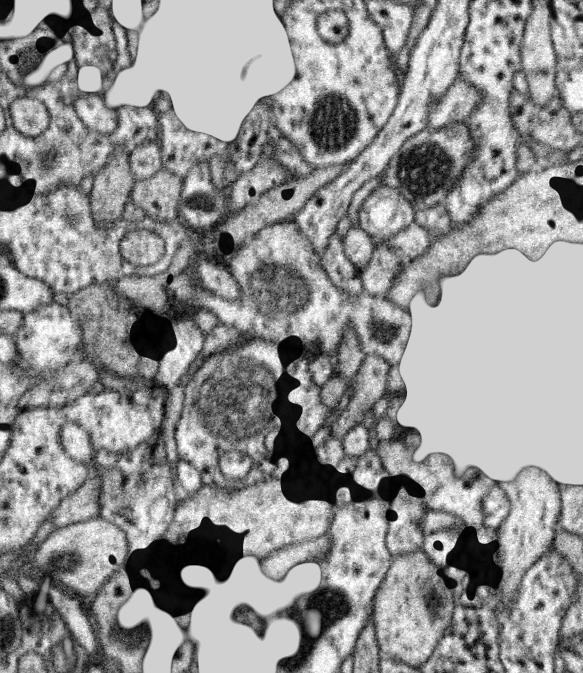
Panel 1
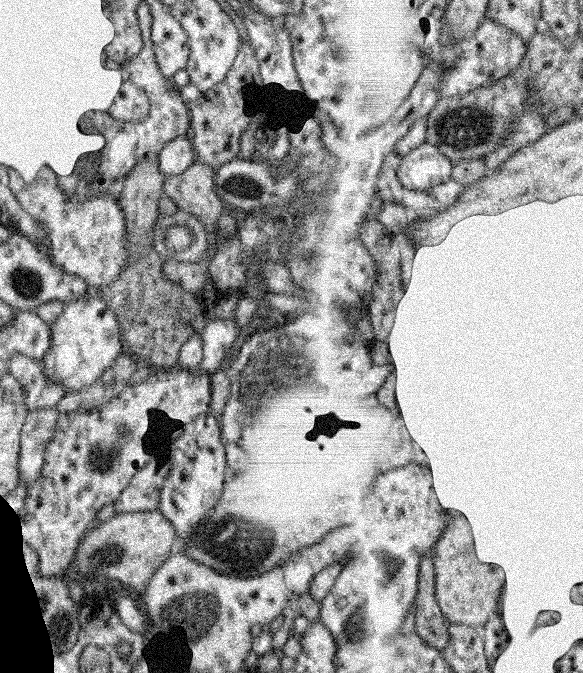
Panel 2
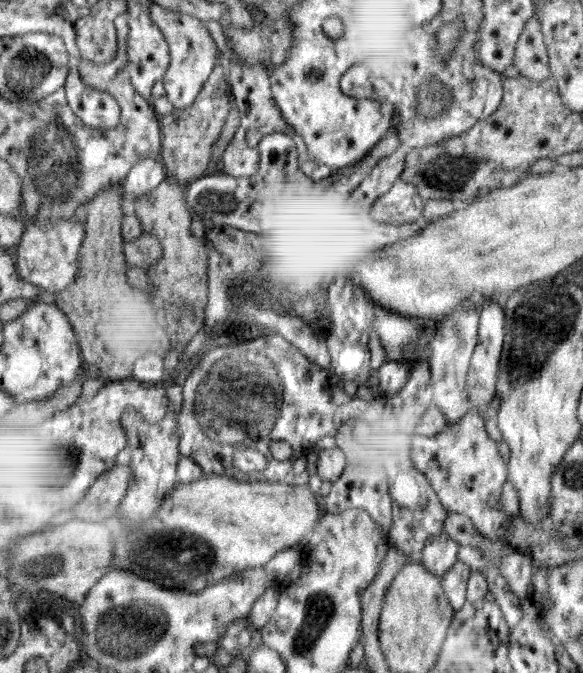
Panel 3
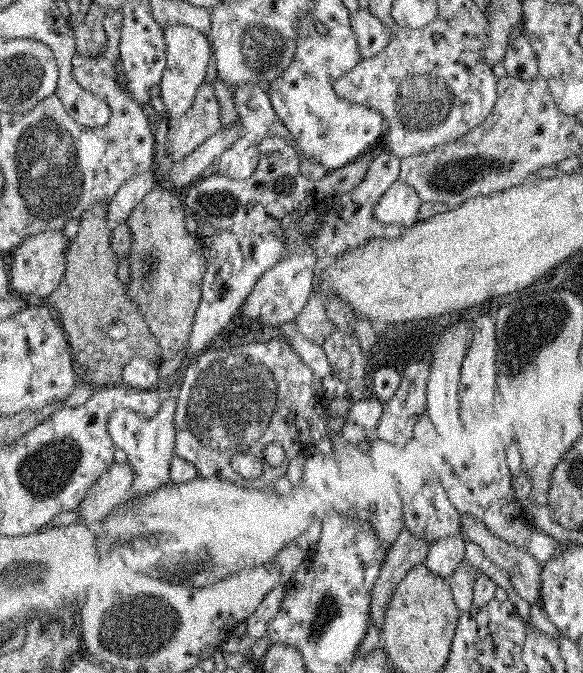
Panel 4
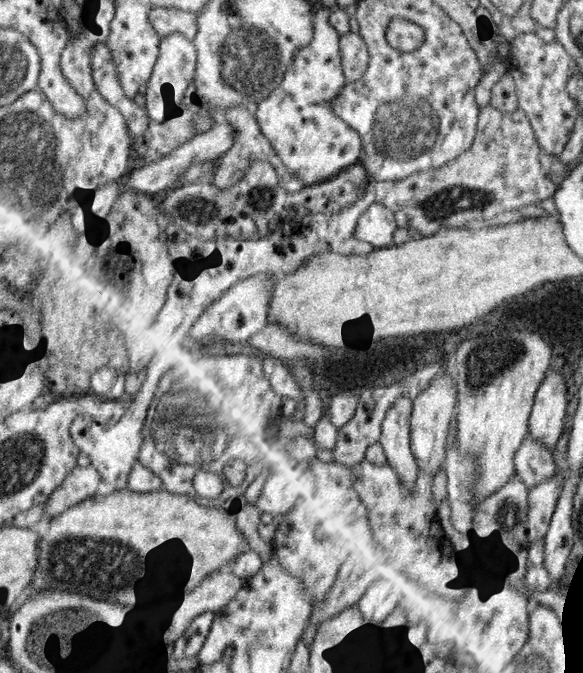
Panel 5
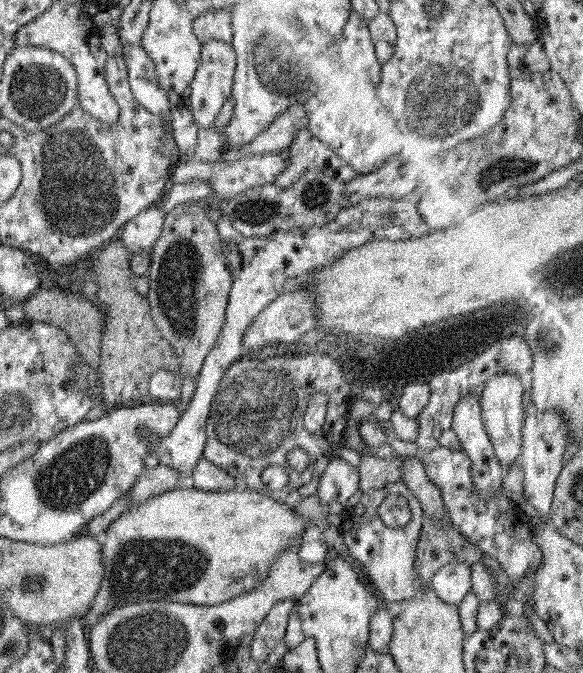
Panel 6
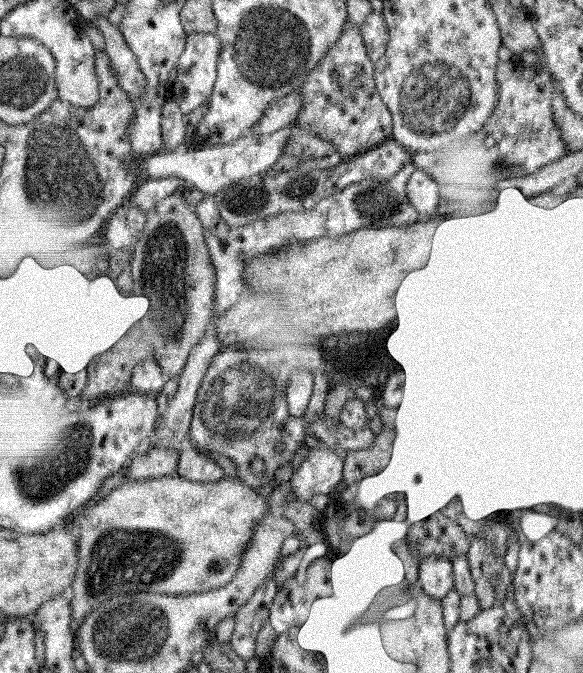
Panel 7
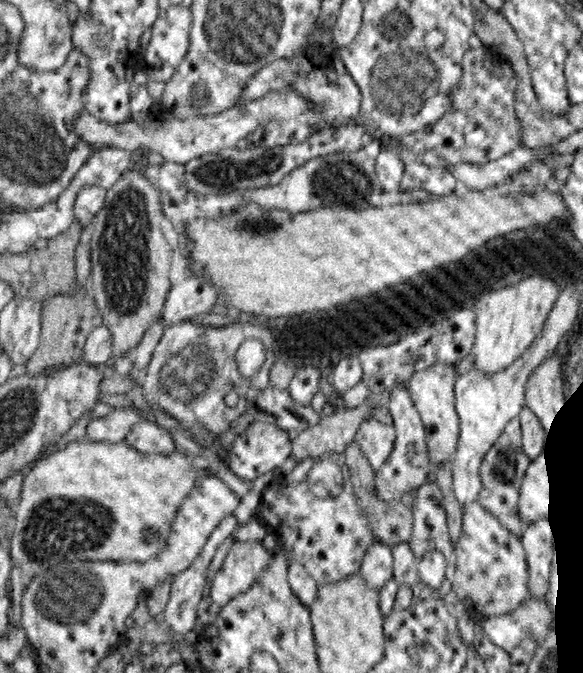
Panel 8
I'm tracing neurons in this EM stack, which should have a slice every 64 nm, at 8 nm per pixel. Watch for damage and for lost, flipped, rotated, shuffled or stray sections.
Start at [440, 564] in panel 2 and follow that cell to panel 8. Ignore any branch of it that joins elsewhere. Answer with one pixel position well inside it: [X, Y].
[349, 628]

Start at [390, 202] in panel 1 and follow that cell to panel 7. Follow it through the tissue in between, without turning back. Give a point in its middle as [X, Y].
[423, 191]

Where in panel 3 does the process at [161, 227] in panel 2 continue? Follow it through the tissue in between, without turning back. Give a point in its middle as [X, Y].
[147, 252]

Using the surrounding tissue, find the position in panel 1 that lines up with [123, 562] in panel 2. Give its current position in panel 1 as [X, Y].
[68, 571]

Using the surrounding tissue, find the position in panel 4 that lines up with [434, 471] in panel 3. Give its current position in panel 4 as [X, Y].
[439, 462]

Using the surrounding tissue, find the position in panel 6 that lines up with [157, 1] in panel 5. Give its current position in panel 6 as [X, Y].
[192, 6]

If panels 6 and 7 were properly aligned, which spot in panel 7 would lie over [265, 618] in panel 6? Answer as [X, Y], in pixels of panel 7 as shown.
[248, 606]

